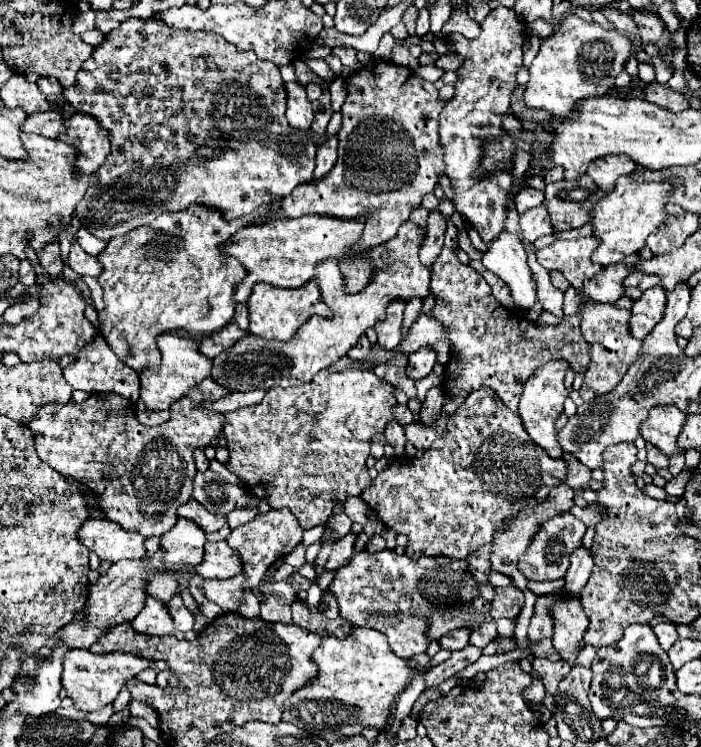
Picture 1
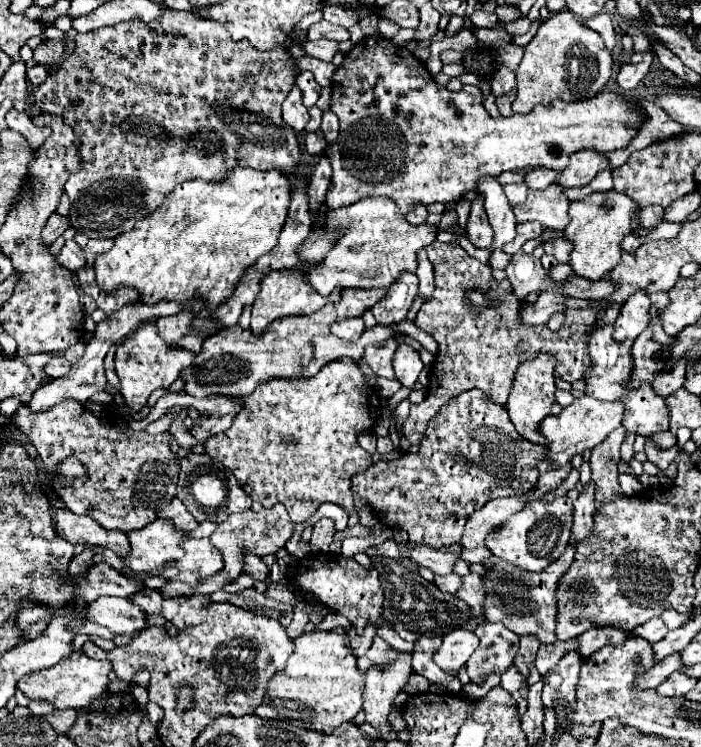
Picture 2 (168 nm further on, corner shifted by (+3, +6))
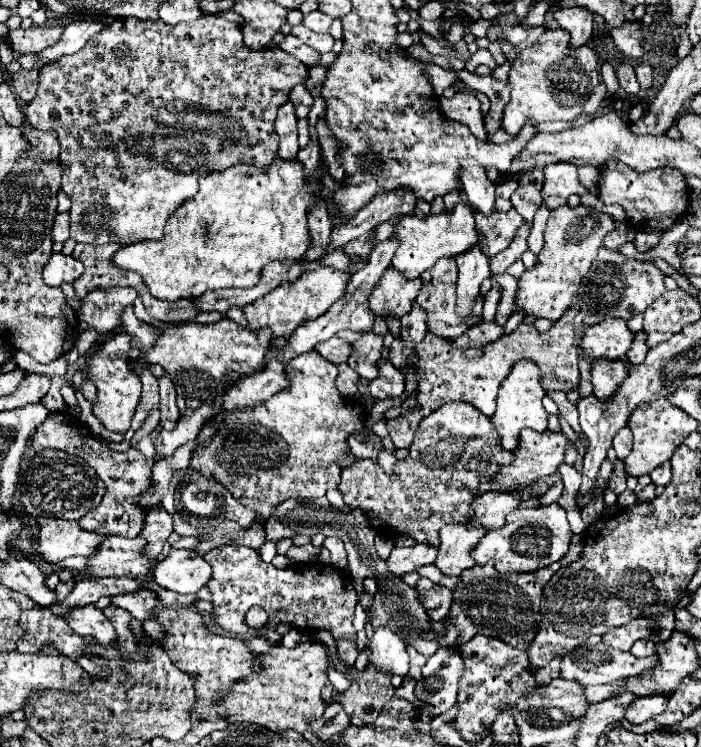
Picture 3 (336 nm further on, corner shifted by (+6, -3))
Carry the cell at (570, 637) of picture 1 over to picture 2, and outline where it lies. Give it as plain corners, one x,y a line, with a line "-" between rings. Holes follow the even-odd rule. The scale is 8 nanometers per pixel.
567,549
563,553
563,557
559,557
559,561
553,561
541,573
517,569
515,565
507,563
499,557
489,557
487,561
483,561
483,565
489,571
487,575
483,575
483,581
487,585
487,597
483,603
483,617
489,623
501,621
507,629
517,633
519,637
533,635
541,643
553,643
555,641
555,623
557,623
555,591
557,591
559,579
563,577
567,567
571,565
573,553
575,553
575,549

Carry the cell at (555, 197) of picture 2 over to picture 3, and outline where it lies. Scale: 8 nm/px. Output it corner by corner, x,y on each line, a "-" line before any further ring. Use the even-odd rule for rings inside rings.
514,208
506,214
496,212
492,214
492,218
484,218
484,214
476,212
474,220
476,220
476,228
486,236
486,240
478,244
480,248
484,248
484,254
488,256
496,256
498,252
502,252
514,240
516,230
526,222

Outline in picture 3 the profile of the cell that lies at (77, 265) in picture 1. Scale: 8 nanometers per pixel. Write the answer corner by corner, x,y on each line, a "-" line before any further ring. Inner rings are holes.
52,254
44,268
44,282
50,286
62,286
64,282
76,280
84,272
84,264
76,260
74,256
64,254

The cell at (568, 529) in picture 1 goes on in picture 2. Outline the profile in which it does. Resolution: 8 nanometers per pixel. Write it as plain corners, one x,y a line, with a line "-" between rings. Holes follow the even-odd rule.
555,497
553,501
535,499
529,501
519,513
511,515
491,537
487,537
487,549
493,555
533,573
541,573
551,561
557,561
565,551
573,527
573,501
565,497

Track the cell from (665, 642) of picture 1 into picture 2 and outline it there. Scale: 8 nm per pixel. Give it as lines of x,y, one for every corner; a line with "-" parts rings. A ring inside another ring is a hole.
661,617
651,619
649,623
643,623
643,625
635,627
633,631
635,631
635,637
643,637
645,641
651,641
651,643
657,643
667,635
667,627
661,621

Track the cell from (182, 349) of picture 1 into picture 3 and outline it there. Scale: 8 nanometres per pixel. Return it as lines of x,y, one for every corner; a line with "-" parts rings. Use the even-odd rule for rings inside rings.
116,334
112,338
106,338
100,348
94,354
94,360
90,364
90,380
98,388
98,398
92,406
96,418
104,424
104,428
112,432
128,432
130,430
130,420
132,414
140,402
142,394
142,382
140,376
132,372
128,366
128,354
132,350
132,336
130,334

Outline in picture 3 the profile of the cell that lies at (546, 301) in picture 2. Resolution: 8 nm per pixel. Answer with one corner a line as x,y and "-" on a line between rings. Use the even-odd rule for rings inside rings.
480,322
478,326
474,326
472,330
468,330
468,334
456,340
456,344
460,344
460,348
476,348
476,346
486,346
488,342
498,340
500,336
504,336
506,330
504,326
496,324
496,322

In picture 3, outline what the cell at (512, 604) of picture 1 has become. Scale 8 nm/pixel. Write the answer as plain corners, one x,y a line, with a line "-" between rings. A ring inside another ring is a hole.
434,586
428,592
418,590
418,594
432,620
442,620
448,616
448,612
452,608
452,590
444,588
444,586

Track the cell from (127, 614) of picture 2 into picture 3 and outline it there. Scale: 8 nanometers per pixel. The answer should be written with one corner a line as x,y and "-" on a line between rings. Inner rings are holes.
88,604
84,608
76,608
70,614
66,614
66,622
70,628
80,636
94,636
104,648
116,644
116,630
108,622
102,610
98,610
94,604

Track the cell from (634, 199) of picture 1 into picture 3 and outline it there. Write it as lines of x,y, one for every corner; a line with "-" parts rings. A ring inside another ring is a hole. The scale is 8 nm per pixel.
560,206
552,210
550,220
544,230
544,248
538,254
538,264
534,270
526,270
520,276
518,282
518,294
516,294
516,308
524,308
528,314
544,316
550,320
558,320
566,306
572,304
574,296
578,294
582,280
594,258
598,256
598,250
604,242
604,238
614,232
616,220
610,214
598,212
588,206

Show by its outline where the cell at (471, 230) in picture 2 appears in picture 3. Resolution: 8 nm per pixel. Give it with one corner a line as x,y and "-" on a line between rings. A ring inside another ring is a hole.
478,244
472,246
472,250
468,248
462,254
456,254
456,264
458,264
458,298
460,298
460,314
468,314
472,312
472,302
478,296
480,284
482,280
490,278
490,264
488,264
488,256
480,250

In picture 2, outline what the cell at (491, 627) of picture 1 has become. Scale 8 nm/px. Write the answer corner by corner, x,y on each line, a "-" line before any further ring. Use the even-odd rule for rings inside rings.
463,629
449,631
443,637
441,647
435,651
433,661
441,667
441,671
445,671
451,677
457,677
459,669
465,667
467,659
477,649
477,645
479,639
475,637
473,631
463,631

